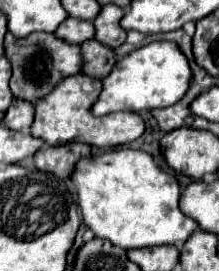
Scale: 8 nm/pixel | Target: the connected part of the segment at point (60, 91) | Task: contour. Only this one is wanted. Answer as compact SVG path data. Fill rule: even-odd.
M77 73L75 77L65 77L65 81L59 81L59 85L47 97L41 97L39 101L35 101L35 119L31 125L31 135L43 139L49 145L83 141L87 145L97 145L97 147L129 143L139 135L143 135L145 123L137 113L109 113L103 117L91 115L89 109L95 103L99 91L101 91L101 81L91 79L83 73ZM85 81L91 81L93 85L91 93L83 91Z

